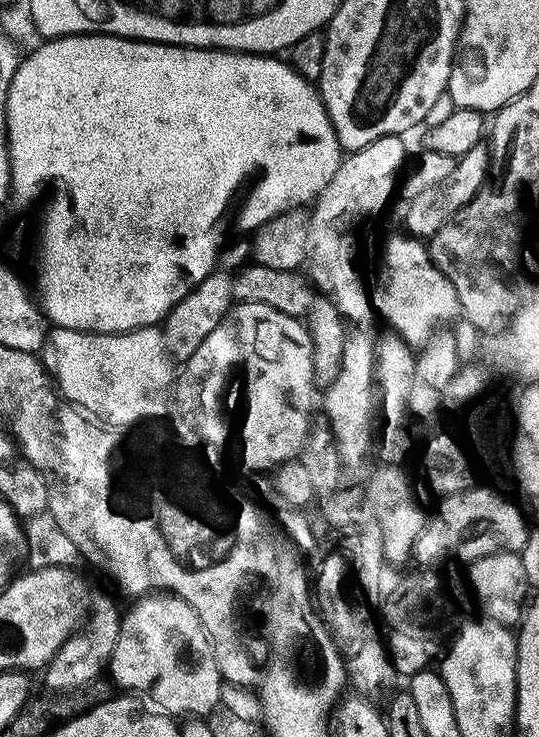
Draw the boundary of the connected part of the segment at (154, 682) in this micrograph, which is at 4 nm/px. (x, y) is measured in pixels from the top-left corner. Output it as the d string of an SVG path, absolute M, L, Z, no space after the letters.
M158 592L141 596L132 609L125 611L120 618L118 640L114 643L110 676L117 689L128 694L149 696L155 707L169 718L208 718L212 711L220 708L220 686L222 677L214 654L212 640L208 637L202 618L180 596Z

